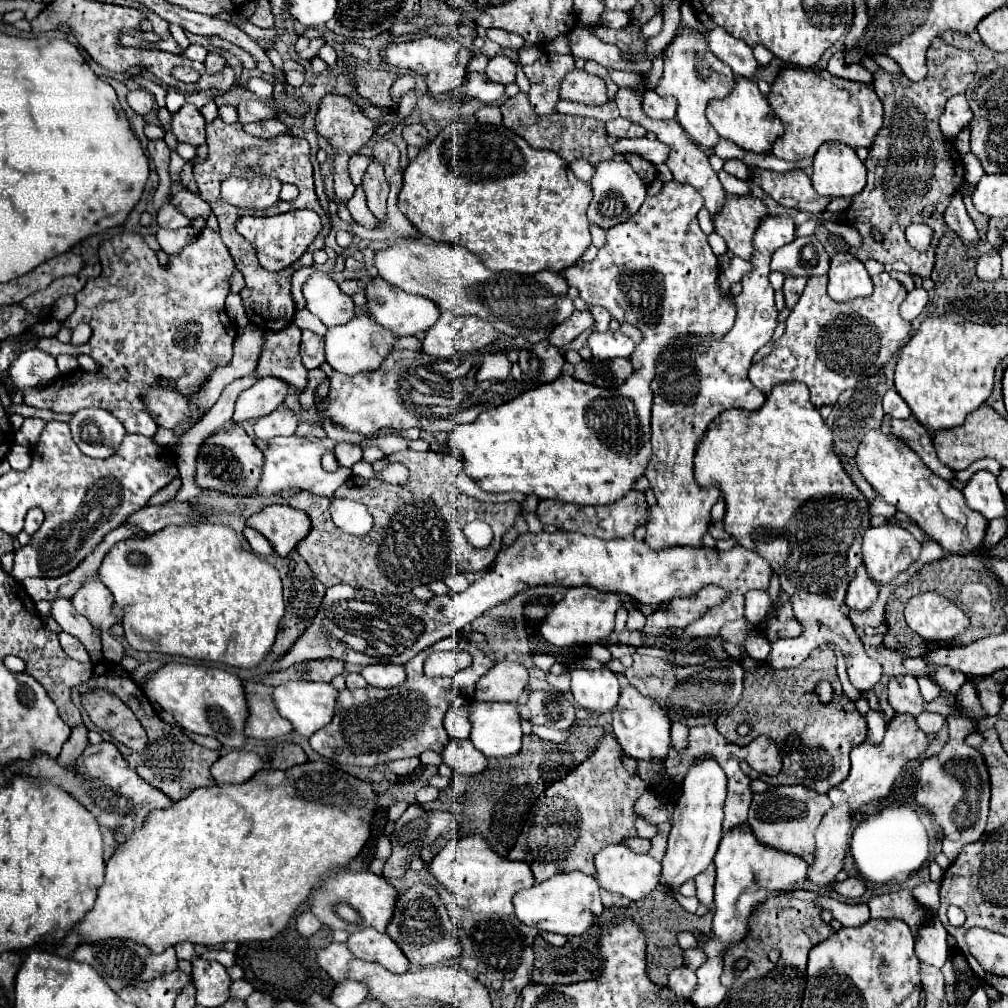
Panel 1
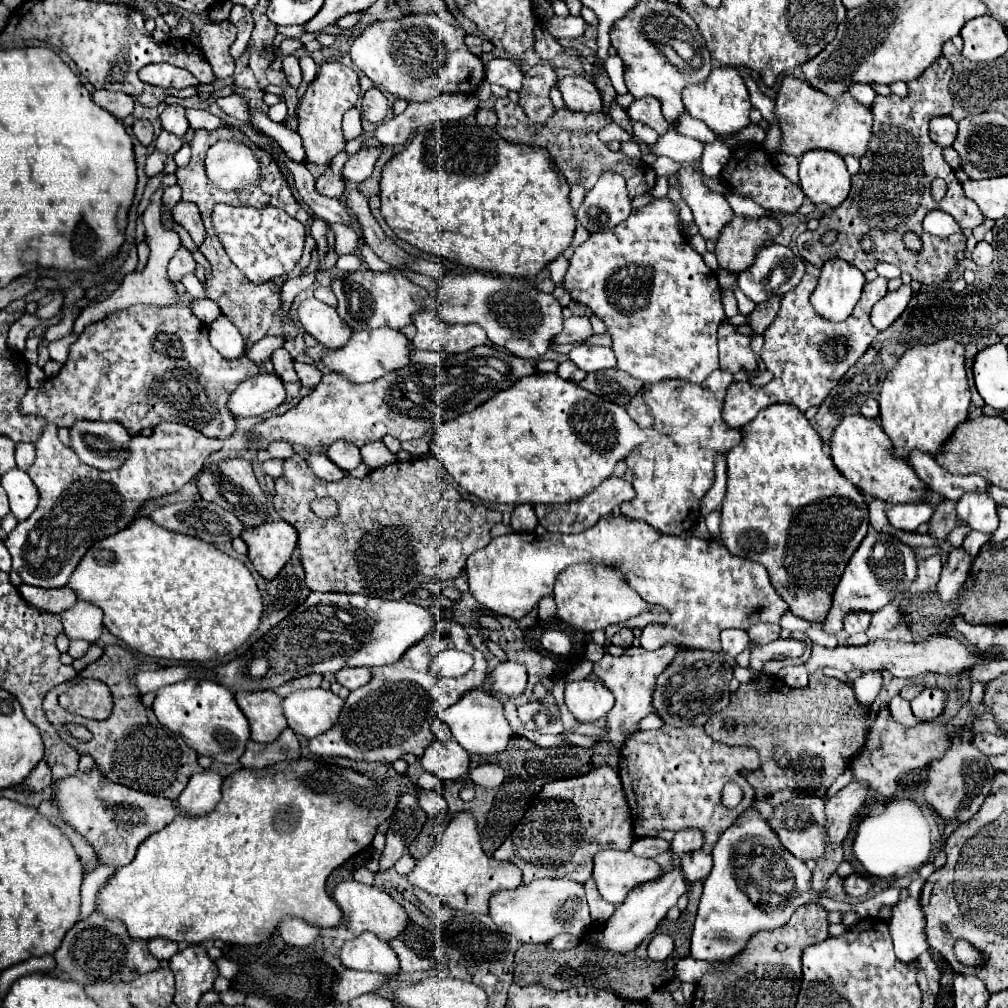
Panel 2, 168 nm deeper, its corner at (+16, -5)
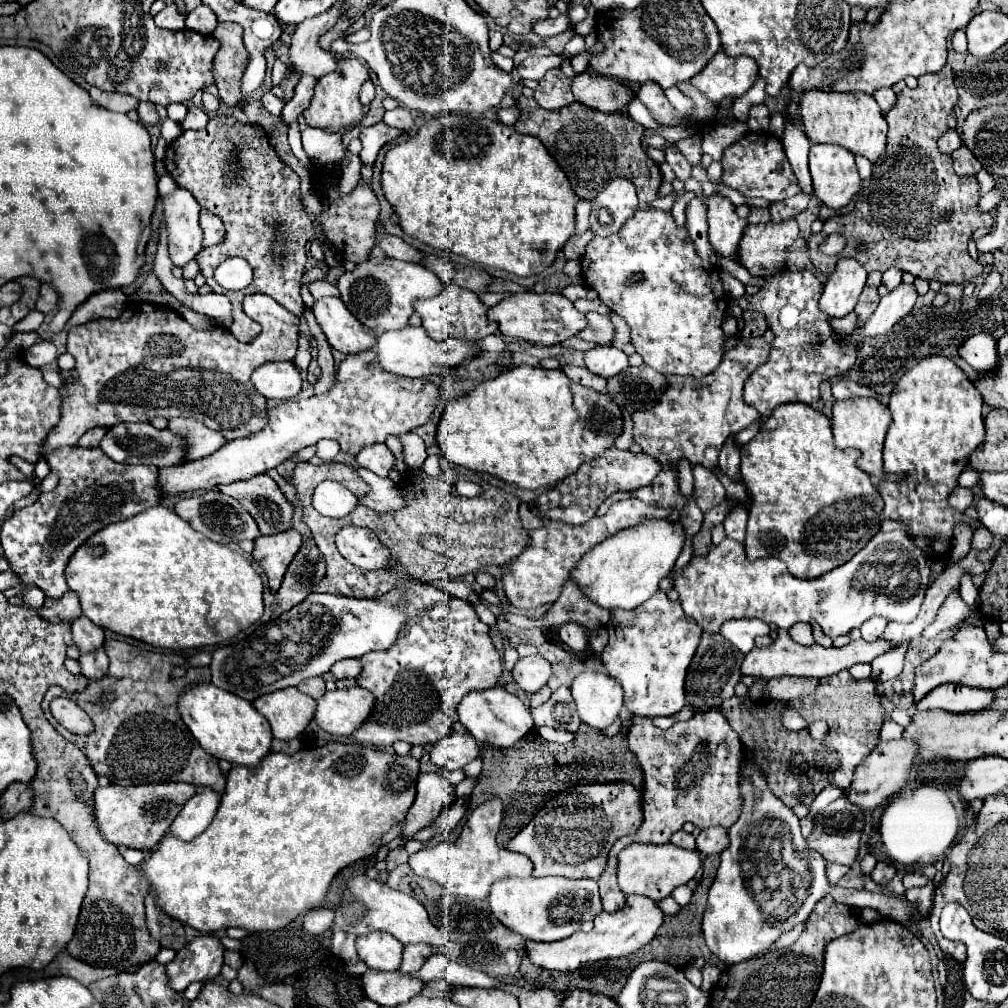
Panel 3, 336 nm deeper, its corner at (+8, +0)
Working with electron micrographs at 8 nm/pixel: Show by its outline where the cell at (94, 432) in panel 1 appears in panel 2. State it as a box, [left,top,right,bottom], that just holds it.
[70,420,132,470]

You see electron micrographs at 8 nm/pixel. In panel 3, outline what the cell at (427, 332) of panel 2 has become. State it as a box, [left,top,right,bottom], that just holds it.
[414,285,496,341]

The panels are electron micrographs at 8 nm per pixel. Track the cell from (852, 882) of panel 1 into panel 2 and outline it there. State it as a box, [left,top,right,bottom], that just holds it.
[844,874,872,896]

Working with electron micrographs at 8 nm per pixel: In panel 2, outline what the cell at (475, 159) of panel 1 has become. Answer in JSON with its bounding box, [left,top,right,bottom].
[380,124,576,278]

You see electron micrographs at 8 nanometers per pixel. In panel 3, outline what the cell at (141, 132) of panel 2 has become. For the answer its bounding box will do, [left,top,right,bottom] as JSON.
[138,101,160,125]

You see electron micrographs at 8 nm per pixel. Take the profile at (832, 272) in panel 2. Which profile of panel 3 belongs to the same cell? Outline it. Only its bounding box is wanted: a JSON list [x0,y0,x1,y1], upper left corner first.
[820,257,868,317]

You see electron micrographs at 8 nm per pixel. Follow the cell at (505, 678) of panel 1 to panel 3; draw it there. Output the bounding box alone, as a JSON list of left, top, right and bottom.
[512,655,550,693]

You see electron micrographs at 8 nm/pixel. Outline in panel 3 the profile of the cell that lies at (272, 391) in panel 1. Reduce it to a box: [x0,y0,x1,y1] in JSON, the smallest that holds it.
[252,361,300,401]

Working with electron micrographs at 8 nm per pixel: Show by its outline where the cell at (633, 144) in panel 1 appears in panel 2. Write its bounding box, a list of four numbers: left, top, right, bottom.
[650,130,704,164]

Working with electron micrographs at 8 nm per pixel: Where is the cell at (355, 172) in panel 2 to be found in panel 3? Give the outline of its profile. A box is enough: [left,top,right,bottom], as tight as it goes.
[360,123,402,165]

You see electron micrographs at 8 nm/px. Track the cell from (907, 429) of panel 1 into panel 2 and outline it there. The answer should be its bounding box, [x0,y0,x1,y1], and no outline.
[908,452,990,502]

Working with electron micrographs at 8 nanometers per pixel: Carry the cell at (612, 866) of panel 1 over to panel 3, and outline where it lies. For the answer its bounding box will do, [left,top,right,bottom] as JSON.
[618,843,700,901]

